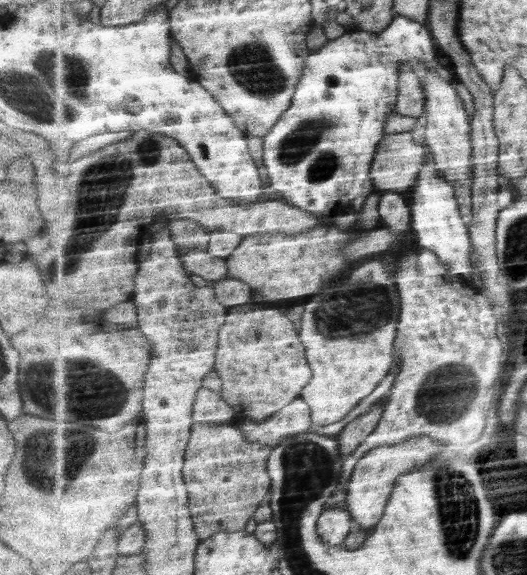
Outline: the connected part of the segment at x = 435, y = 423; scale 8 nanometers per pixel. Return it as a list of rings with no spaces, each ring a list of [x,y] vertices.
[[[412,246],[409,247],[397,262],[396,273],[394,274],[404,308],[401,311],[400,332],[396,344],[396,361],[391,373],[343,421],[333,423],[333,425],[314,424],[308,431],[323,436],[336,437],[349,423],[370,410],[384,395],[389,394],[385,415],[377,429],[361,444],[356,452],[345,458],[340,486],[345,479],[351,481],[357,464],[375,448],[403,444],[405,441],[413,439],[413,436],[421,436],[421,434],[433,436],[447,445],[479,443],[479,438],[483,437],[483,433],[487,429],[489,411],[496,401],[495,387],[500,381],[499,375],[502,375],[501,359],[505,357],[505,353],[503,353],[505,347],[503,347],[503,341],[497,333],[499,331],[497,329],[499,318],[496,316],[490,297],[487,297],[482,289],[449,275],[448,266],[441,262],[441,258],[435,251],[424,248],[421,252],[420,250],[415,251]]]

